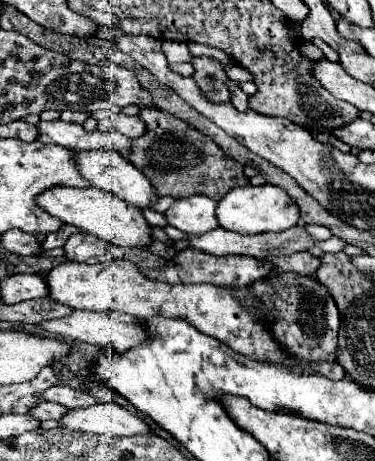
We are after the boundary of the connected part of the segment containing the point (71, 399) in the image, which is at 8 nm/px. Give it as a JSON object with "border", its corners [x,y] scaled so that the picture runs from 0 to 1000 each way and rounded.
{"border":[[[147,835],[147,839],[136,839],[131,848],[120,848],[120,866],[125,870],[152,870],[152,874],[184,883],[184,887],[243,883],[243,879],[264,874],[248,857],[237,857],[237,852],[216,848],[216,844],[189,844],[179,835]]]}

